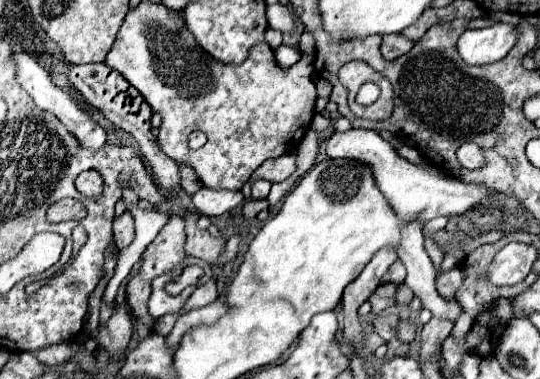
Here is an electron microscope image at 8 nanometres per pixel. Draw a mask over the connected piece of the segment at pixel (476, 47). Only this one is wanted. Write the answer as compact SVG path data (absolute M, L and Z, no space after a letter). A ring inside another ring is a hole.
M495 23L485 29L469 29L459 37L457 49L465 63L487 65L503 59L519 39L517 25Z

